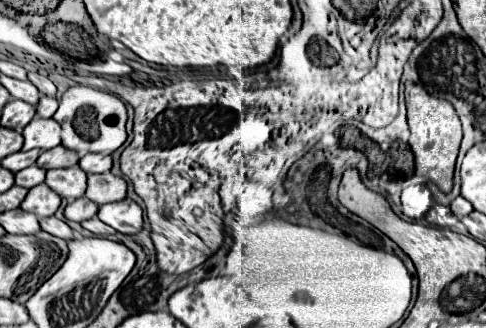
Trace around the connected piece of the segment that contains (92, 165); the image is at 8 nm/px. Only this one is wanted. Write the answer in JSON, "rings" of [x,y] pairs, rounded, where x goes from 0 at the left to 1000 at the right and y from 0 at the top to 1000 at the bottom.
{"rings":[[[179,470],[163,488],[163,506],[179,524],[179,530],[212,530],[224,524],[233,506],[233,482],[220,470]]]}

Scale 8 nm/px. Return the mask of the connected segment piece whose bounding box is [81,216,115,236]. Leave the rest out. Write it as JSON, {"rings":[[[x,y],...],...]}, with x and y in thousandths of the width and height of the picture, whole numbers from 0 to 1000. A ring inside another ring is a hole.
{"rings":[[[200,659],[195,665],[187,665],[187,671],[175,671],[175,677],[167,677],[179,701],[187,701],[191,713],[200,713],[200,720],[228,720],[228,713],[237,713],[237,701],[228,695],[228,689],[216,689],[216,677],[208,677]]]}

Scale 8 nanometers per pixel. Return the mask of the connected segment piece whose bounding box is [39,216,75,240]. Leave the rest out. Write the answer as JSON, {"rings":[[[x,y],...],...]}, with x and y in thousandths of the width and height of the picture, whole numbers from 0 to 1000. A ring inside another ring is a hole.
{"rings":[[[101,659],[101,665],[84,665],[80,671],[84,695],[109,720],[121,720],[121,726],[134,726],[134,732],[150,732],[154,726],[154,707],[138,689],[138,677],[113,665],[113,659]]]}

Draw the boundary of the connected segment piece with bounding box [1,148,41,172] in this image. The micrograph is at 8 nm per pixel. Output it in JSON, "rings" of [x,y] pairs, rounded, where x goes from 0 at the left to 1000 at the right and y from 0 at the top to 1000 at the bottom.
{"rings":[[[60,457],[60,463],[31,463],[27,476],[14,476],[14,482],[6,482],[2,488],[2,506],[10,506],[14,518],[23,518],[23,524],[39,524],[39,518],[47,518],[47,512],[60,512],[60,506],[68,506],[72,500],[72,488],[80,482],[80,470],[84,470],[84,457]]]}

